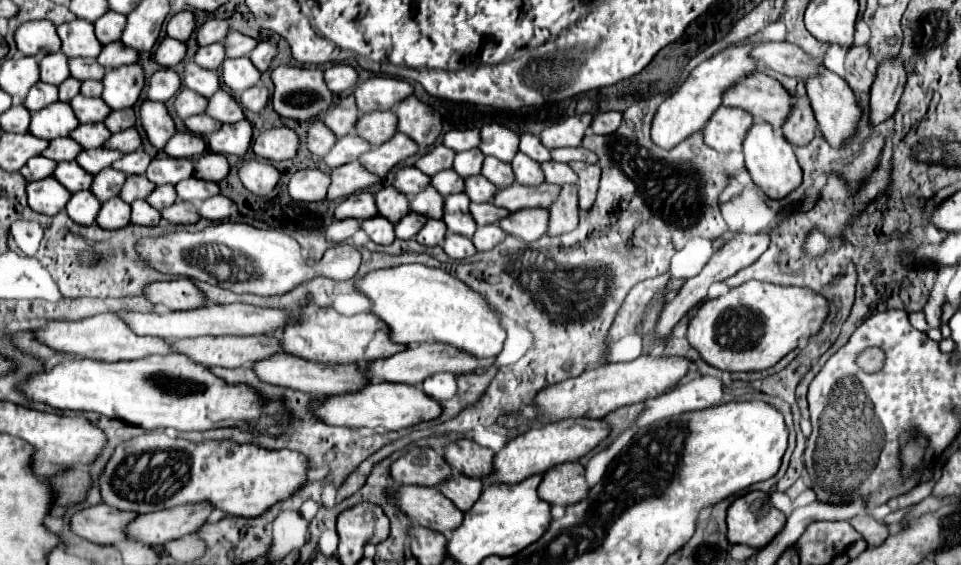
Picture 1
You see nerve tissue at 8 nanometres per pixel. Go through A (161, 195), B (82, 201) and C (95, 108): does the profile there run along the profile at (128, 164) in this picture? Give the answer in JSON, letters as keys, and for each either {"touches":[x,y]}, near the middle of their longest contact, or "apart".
{"A":"apart","B":"apart","C":"apart"}

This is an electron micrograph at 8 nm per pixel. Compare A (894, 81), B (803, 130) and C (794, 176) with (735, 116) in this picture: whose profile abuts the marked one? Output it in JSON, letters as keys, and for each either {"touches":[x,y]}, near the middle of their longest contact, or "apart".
{"A":"apart","B":"apart","C":{"touches":[746,135]}}

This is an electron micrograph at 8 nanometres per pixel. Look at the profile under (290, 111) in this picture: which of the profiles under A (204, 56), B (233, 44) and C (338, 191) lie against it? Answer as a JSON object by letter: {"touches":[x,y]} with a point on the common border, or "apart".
{"A":"apart","B":"apart","C":"apart"}

